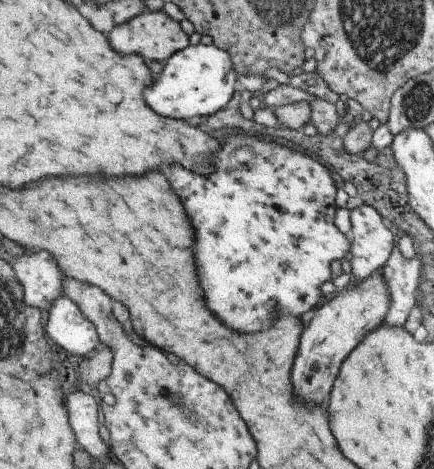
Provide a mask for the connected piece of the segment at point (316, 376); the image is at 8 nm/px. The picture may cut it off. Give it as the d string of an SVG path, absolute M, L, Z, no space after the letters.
M365 278L359 280L356 287L350 287L349 284L344 288L341 294L336 297L328 297L327 303L322 305L314 316L311 316L306 321L305 335L301 340L301 350L298 354L298 364L294 368L294 386L296 386L296 396L306 402L308 406L318 406L324 402L324 398L330 394L332 384L338 376L338 370L344 366L344 362L348 356L356 350L358 343L374 330L378 325L381 325L387 312L389 311L390 295L388 294L386 283L382 278Z

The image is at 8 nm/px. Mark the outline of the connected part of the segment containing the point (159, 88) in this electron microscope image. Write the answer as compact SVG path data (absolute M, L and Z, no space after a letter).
M216 44L190 45L164 63L163 71L155 77L152 88L146 90L146 96L150 106L158 108L164 116L184 120L194 116L207 118L224 110L241 91L238 74L233 56L226 49Z

